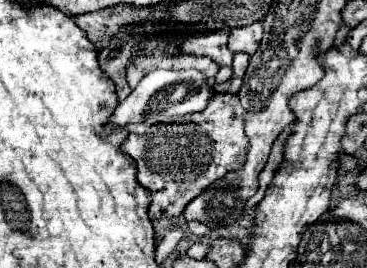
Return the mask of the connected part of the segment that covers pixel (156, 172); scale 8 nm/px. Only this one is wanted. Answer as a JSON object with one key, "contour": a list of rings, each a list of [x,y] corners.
{"contour":[[[214,94],[206,110],[196,114],[186,114],[178,122],[172,124],[156,124],[150,128],[150,132],[138,136],[130,134],[128,140],[122,144],[122,150],[136,162],[140,168],[140,184],[150,190],[152,204],[148,210],[150,220],[162,220],[162,218],[176,218],[184,212],[186,204],[202,194],[206,190],[206,184],[222,178],[230,170],[236,170],[242,166],[246,156],[246,134],[244,134],[244,114],[246,110],[240,106],[240,100],[236,94]]]}

